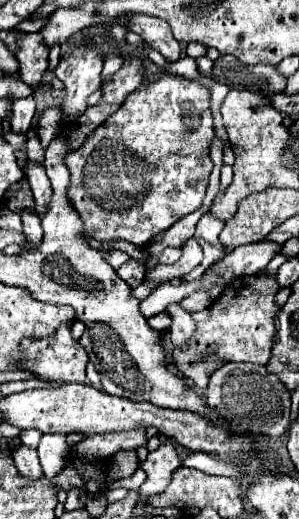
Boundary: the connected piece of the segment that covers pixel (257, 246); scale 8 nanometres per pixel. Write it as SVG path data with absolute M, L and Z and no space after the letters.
M270 241L240 245L232 253L228 253L222 261L216 261L214 265L210 265L206 273L214 273L218 277L224 277L226 271L232 271L236 277L256 275L262 269L266 269L266 265L278 253L278 249L280 245Z

